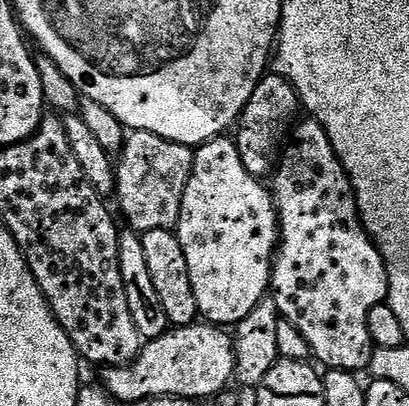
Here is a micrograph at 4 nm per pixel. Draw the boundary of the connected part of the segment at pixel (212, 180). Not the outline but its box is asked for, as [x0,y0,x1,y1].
[174,135,280,327]

